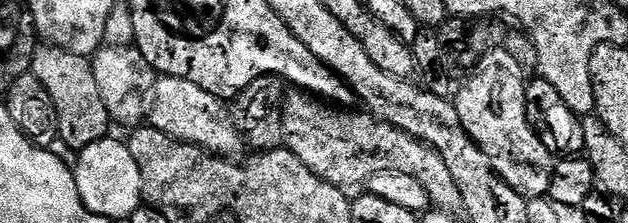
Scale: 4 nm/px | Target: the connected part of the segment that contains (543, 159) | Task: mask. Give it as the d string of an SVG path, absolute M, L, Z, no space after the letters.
M489 50L484 54L477 73L458 90L455 95L459 122L463 130L483 150L483 154L489 160L489 165L495 170L495 174L511 190L526 198L548 197L551 178L553 177L553 166L555 163L554 153L537 136L536 130L527 118L527 106L525 105L525 85L527 76L521 73L521 64L509 52L502 50Z

